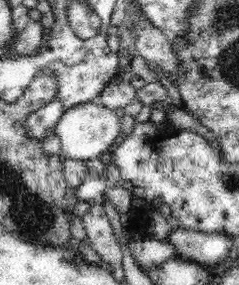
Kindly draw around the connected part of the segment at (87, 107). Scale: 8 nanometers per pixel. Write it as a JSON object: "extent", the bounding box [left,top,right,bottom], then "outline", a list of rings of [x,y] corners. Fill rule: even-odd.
{"extent":[55,102,120,160],"outline":[[[99,102],[84,103],[68,109],[60,117],[55,128],[55,135],[61,139],[62,153],[73,160],[99,159],[105,152],[114,147],[120,130],[119,116],[113,110],[106,108]]]}

